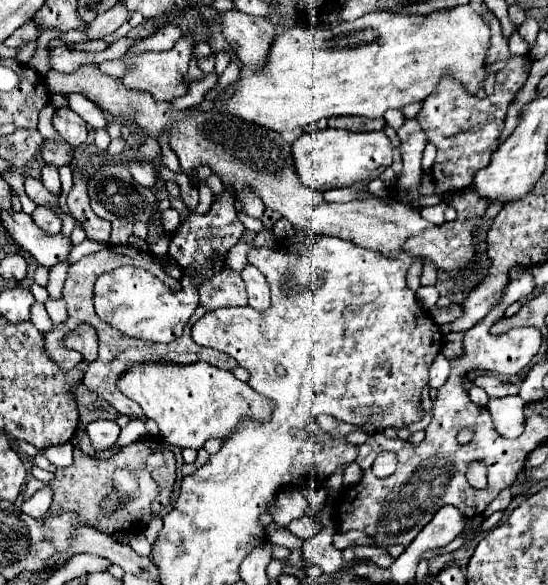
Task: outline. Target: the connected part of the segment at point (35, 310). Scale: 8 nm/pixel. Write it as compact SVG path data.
M35 303L35 305L31 307L31 319L29 319L29 321L31 321L39 331L49 331L49 329L53 327L53 323L51 323L51 319L49 319L43 303Z

